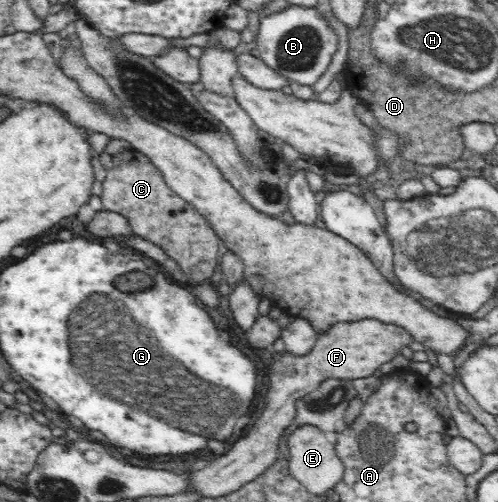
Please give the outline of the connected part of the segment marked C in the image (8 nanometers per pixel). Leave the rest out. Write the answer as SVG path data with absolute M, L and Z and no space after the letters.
M128 148L114 153L111 158L113 168L107 172L99 196L103 208L123 215L134 236L152 240L162 248L179 265L190 284L209 281L217 267L221 241L206 218L167 186L153 161L144 153Z

